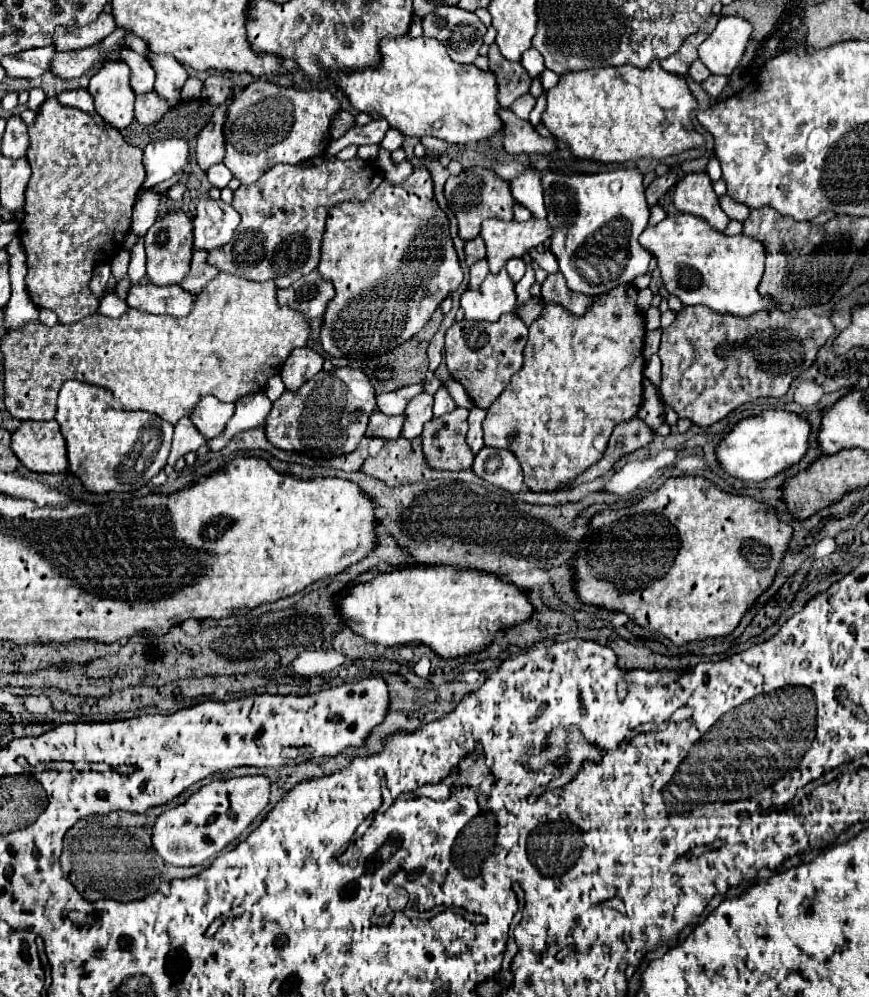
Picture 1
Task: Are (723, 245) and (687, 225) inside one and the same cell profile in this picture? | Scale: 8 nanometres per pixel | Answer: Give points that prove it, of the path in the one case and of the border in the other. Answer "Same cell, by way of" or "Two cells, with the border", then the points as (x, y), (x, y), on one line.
Same cell, by way of (696, 239)

